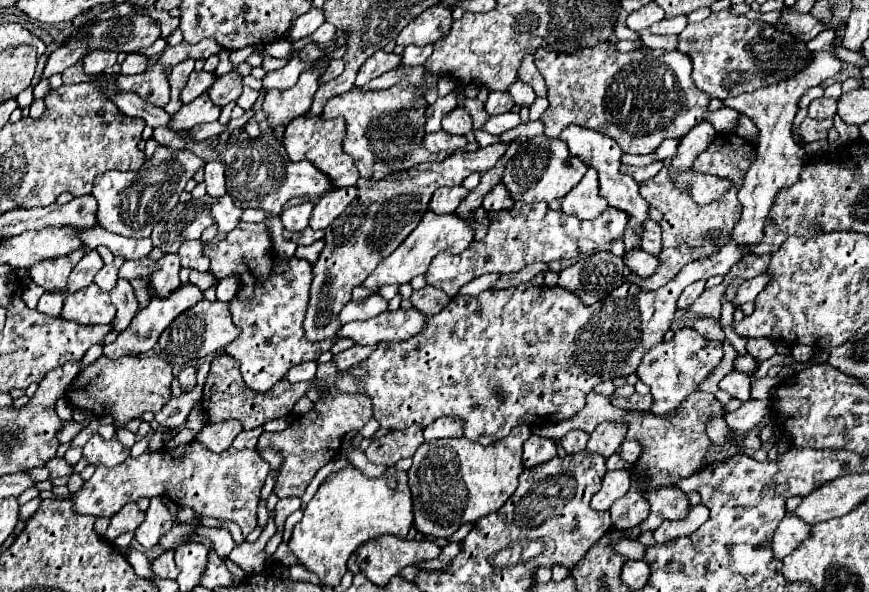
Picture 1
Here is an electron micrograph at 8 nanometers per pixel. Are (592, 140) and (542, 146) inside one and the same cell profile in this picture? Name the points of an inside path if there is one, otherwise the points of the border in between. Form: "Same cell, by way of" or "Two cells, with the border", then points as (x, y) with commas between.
Two cells, with the border (559, 138), (562, 141), (566, 142), (567, 148), (570, 150), (570, 153), (578, 157), (579, 160), (582, 160), (583, 164), (586, 164), (589, 168)

